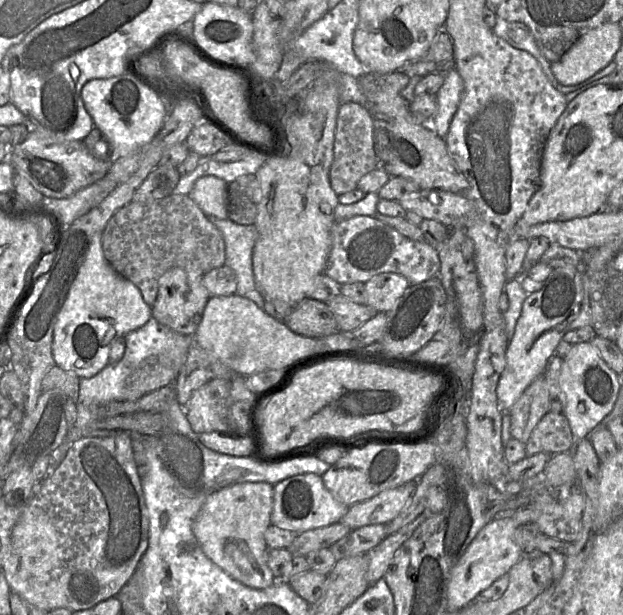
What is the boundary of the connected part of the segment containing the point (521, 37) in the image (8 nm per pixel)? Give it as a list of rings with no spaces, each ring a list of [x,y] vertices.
[[[497,17],[496,24],[492,30],[498,37],[505,40],[513,48],[525,51],[534,57],[540,64],[540,67],[545,73],[547,79],[559,92],[567,94],[576,91],[576,89],[580,86],[582,87],[579,89],[579,91],[582,92],[594,85],[591,79],[580,85],[566,86],[560,84],[552,73],[551,63],[542,55],[532,33],[526,25],[518,22],[508,22]]]

